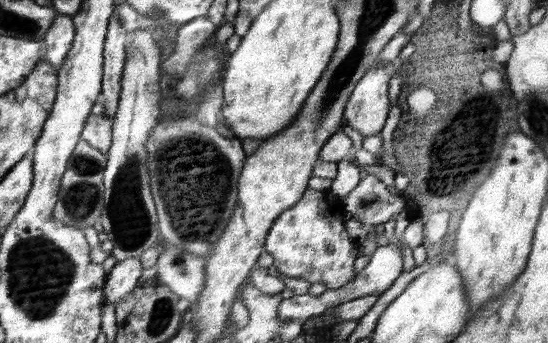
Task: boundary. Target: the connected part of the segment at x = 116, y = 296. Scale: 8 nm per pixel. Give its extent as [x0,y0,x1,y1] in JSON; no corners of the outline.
[106,257,143,306]

